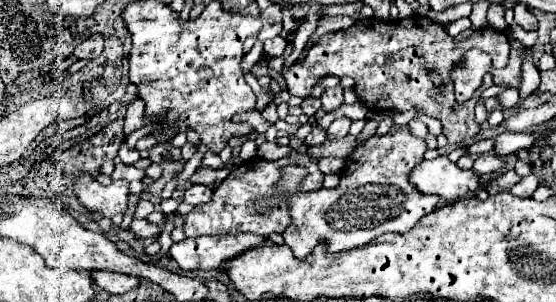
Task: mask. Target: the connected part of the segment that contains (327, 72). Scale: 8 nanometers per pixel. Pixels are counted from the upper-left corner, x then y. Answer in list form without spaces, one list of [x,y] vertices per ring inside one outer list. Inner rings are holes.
[[[411,16],[397,22],[381,22],[377,18],[359,20],[347,30],[323,34],[305,54],[301,62],[291,66],[283,66],[281,74],[287,82],[287,90],[293,96],[309,98],[311,88],[323,76],[351,76],[355,80],[356,94],[367,108],[375,110],[401,110],[407,112],[411,108],[425,110],[427,116],[439,118],[443,122],[443,132],[449,138],[449,144],[459,144],[473,138],[479,132],[479,124],[475,122],[473,108],[479,100],[479,94],[491,86],[491,74],[485,76],[483,88],[479,88],[465,104],[459,104],[453,96],[453,80],[451,70],[469,48],[481,48],[489,56],[493,56],[493,68],[507,66],[509,60],[509,38],[505,32],[495,30],[491,26],[475,30],[467,40],[455,42],[445,26],[425,18],[425,16]],[[385,52],[387,52],[387,76],[385,76]],[[435,70],[447,80],[447,92],[439,100],[433,98],[433,84],[429,72]],[[361,72],[361,74],[359,74]],[[439,102],[439,104],[437,104]]]

